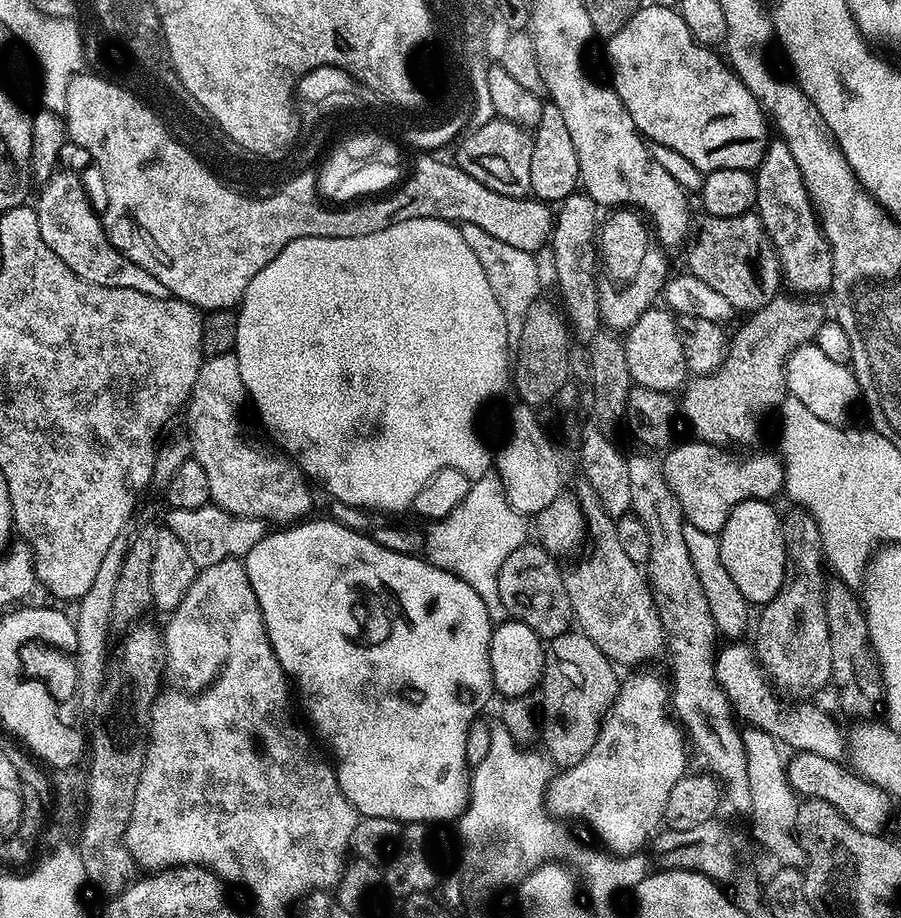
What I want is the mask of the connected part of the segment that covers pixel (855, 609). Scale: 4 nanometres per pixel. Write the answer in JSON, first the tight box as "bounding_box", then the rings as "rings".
{"bounding_box":[827,588,884,721],"rings":[[[841,588],[834,596],[827,597],[827,629],[830,630],[832,682],[840,688],[838,700],[841,710],[853,721],[871,719],[884,695],[884,678],[879,661],[871,648],[868,619],[861,603]]]}

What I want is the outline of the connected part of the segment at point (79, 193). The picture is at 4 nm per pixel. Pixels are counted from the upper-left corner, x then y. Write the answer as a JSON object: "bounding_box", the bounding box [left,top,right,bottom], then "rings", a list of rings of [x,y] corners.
{"bounding_box":[34,167,169,298],"rings":[[[61,167],[41,188],[44,189],[34,201],[34,207],[38,230],[42,230],[42,242],[46,242],[46,246],[50,246],[50,250],[54,250],[54,254],[58,254],[58,258],[62,258],[62,262],[78,274],[78,278],[98,286],[138,290],[142,294],[150,294],[150,298],[169,298],[166,286],[162,286],[150,270],[142,270],[142,266],[130,262],[130,258],[123,256],[108,241],[101,213],[92,209],[78,173]]]}

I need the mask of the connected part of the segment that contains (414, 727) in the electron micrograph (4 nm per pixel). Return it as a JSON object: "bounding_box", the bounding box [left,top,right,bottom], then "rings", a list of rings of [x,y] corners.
{"bounding_box":[242,519,494,822],"rings":[[[309,519],[307,522],[297,522],[291,526],[281,527],[279,530],[272,530],[276,532],[269,531],[256,543],[254,550],[250,550],[242,557],[244,569],[250,578],[250,586],[254,586],[254,594],[258,598],[258,606],[262,610],[262,618],[264,619],[264,625],[268,631],[268,637],[272,643],[274,654],[278,658],[282,670],[287,674],[289,681],[294,685],[295,691],[296,688],[300,691],[300,700],[304,703],[304,708],[308,711],[308,716],[312,719],[313,726],[320,731],[321,738],[332,747],[332,752],[336,755],[334,767],[336,770],[336,780],[340,783],[340,793],[353,804],[360,816],[381,816],[382,818],[390,818],[391,820],[401,822],[455,821],[464,812],[464,807],[468,805],[468,789],[470,787],[470,776],[466,771],[466,738],[468,737],[468,728],[473,720],[477,719],[483,713],[480,711],[487,706],[488,699],[494,696],[492,671],[490,670],[490,654],[488,653],[490,642],[492,641],[494,622],[488,616],[488,611],[482,602],[482,598],[478,598],[478,594],[474,594],[474,590],[470,590],[470,586],[466,586],[466,582],[462,582],[452,572],[447,572],[436,567],[435,564],[421,558],[419,555],[407,556],[406,554],[398,554],[394,550],[386,550],[386,546],[378,546],[378,542],[374,542],[371,535],[365,534],[363,531],[355,528],[347,528],[346,525],[337,522],[335,519],[327,519]]]}

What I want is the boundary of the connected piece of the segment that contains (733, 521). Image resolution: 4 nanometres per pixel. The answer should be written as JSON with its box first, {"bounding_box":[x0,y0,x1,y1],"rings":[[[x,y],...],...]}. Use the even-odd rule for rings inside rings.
{"bounding_box":[718,500,786,605],"rings":[[[743,500],[730,510],[726,526],[718,533],[722,566],[734,581],[734,586],[742,590],[749,605],[769,604],[778,594],[784,581],[786,570],[786,542],[784,541],[784,522],[781,513],[776,513],[775,503],[766,500]]]}

